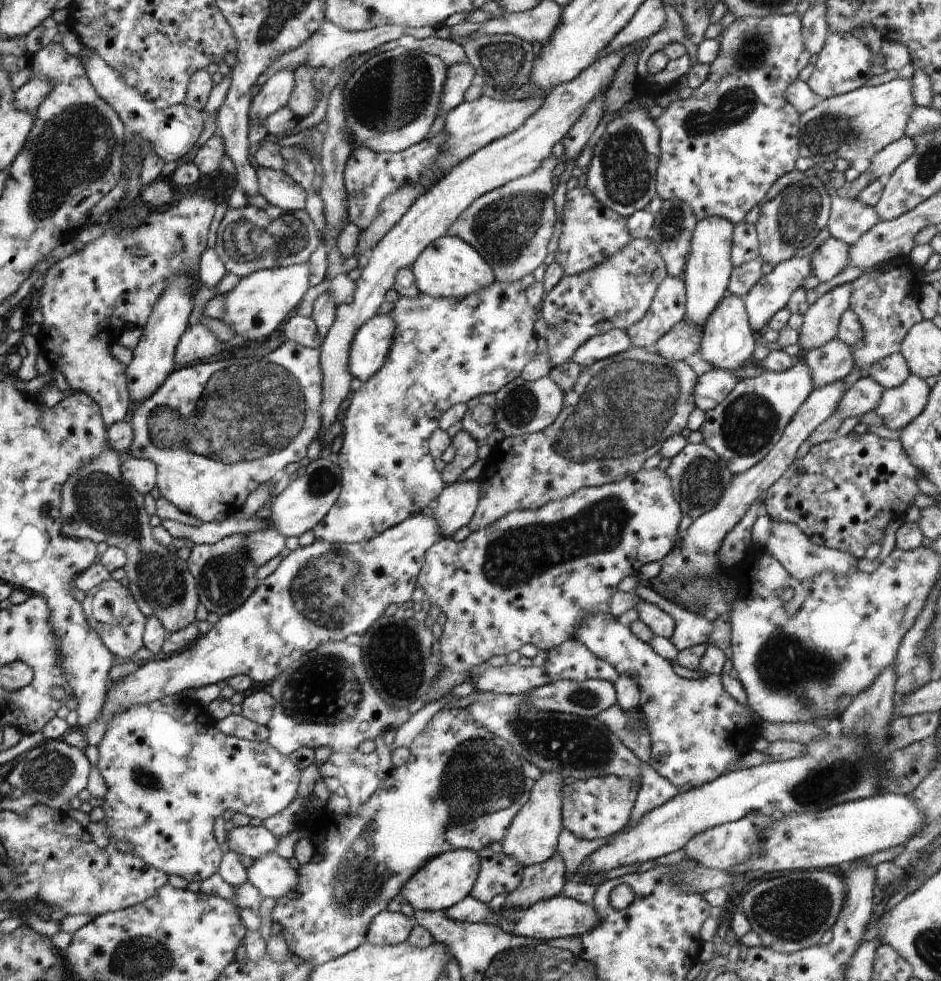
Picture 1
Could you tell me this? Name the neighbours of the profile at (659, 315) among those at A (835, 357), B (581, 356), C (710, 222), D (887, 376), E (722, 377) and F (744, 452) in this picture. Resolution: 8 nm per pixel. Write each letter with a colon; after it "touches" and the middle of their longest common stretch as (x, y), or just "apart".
A: apart
B: touches (628, 338)
C: touches (685, 296)
D: apart
E: apart
F: apart

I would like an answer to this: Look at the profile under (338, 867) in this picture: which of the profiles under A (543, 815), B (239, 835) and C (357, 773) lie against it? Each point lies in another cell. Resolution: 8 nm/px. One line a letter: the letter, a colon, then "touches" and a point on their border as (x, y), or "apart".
A: touches (519, 809)
B: apart
C: touches (369, 797)

